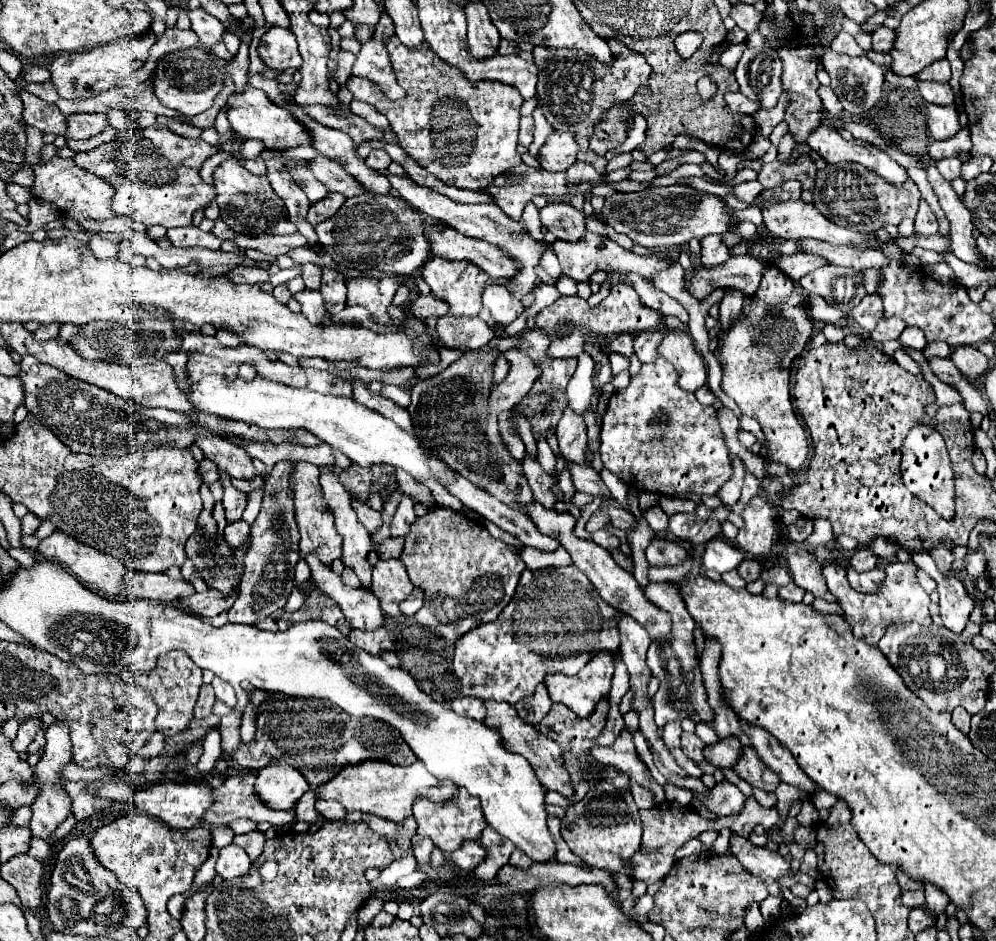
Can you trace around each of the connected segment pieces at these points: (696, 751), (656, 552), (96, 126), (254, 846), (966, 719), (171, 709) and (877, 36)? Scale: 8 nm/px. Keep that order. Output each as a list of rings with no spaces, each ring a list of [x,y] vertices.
[[[691,732],[681,734],[681,748],[693,762],[703,760],[703,754],[701,754],[703,746],[705,746],[705,742],[697,734],[691,734]]]
[[[655,536],[651,540],[651,544],[645,550],[645,556],[651,566],[659,566],[659,568],[677,566],[677,564],[683,564],[689,560],[689,552],[685,548],[665,540],[663,536]]]
[[[71,114],[67,120],[67,138],[91,138],[105,128],[109,128],[109,120],[105,114]]]
[[[259,830],[247,832],[247,834],[237,834],[237,836],[233,838],[233,844],[241,846],[241,848],[251,856],[251,860],[255,860],[255,858],[263,852],[265,836],[263,836],[263,832],[259,832]]]
[[[955,708],[951,716],[953,716],[953,724],[955,724],[963,734],[969,734],[969,722],[971,722],[971,716],[967,714],[967,710]]]
[[[173,650],[171,654],[165,654],[163,658],[159,658],[155,670],[131,674],[131,680],[141,684],[147,692],[151,692],[153,700],[157,702],[159,714],[155,718],[155,726],[159,732],[163,732],[165,736],[175,736],[189,726],[193,718],[193,706],[197,702],[203,680],[201,680],[199,666],[195,666],[195,662],[191,662],[191,658],[185,652]]]
[[[879,28],[879,30],[873,32],[873,50],[889,52],[893,44],[895,44],[895,30]]]

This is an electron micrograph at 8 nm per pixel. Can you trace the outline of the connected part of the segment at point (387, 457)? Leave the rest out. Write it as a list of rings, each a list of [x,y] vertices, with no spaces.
[[[211,374],[197,384],[189,382],[189,388],[189,402],[195,408],[221,418],[253,423],[265,429],[293,429],[295,426],[305,428],[329,446],[339,448],[351,462],[359,466],[391,464],[409,472],[417,482],[435,480],[439,484],[447,484],[455,482],[457,478],[455,470],[443,458],[439,458],[435,450],[421,446],[415,436],[401,430],[393,420],[355,402],[353,398],[325,396],[319,392],[285,386],[269,381],[259,374],[254,380],[247,382],[239,376],[233,382],[227,382],[223,376]]]

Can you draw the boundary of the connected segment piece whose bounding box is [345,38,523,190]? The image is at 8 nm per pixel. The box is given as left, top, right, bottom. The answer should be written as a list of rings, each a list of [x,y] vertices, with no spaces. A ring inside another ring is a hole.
[[[397,38],[387,42],[389,60],[393,66],[393,74],[399,86],[407,92],[401,100],[387,100],[379,86],[367,78],[351,76],[347,80],[347,90],[353,94],[353,100],[367,102],[375,106],[383,116],[389,118],[391,130],[397,136],[397,144],[421,166],[421,168],[445,168],[447,176],[443,182],[447,186],[457,186],[461,190],[485,190],[503,170],[511,170],[511,166],[519,166],[521,154],[517,152],[517,132],[519,132],[519,108],[523,98],[515,86],[501,82],[469,82],[465,74],[457,68],[443,62],[427,44],[419,48],[407,48]]]

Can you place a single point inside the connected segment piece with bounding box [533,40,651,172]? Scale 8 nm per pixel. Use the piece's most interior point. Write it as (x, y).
(576, 90)

